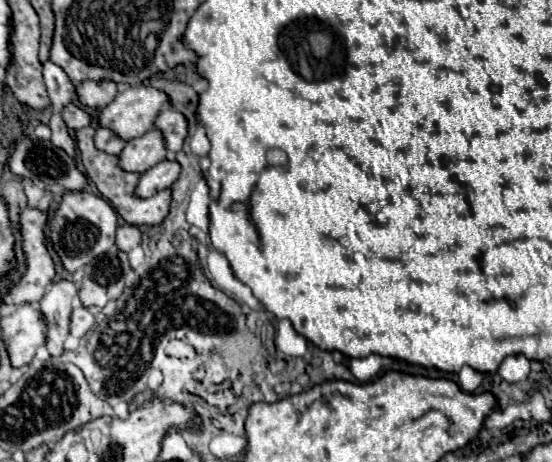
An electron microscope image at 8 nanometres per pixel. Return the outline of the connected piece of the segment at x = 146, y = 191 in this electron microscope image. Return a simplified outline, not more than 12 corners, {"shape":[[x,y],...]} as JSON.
{"shape":[[162,160],[146,170],[134,194],[150,198],[168,188],[180,164]]}

